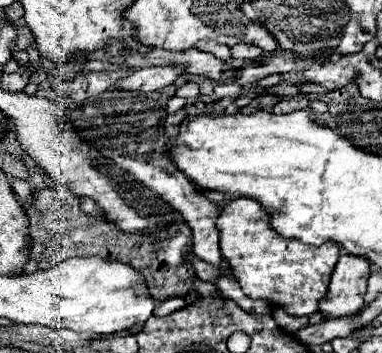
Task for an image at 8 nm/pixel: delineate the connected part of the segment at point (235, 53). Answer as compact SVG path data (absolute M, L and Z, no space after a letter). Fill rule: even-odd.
M239 44L239 46L231 48L231 56L245 60L245 62L255 62L257 58L261 58L261 54L263 54L261 48L255 48L255 46L249 46L249 44Z

